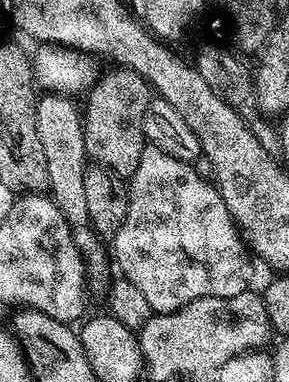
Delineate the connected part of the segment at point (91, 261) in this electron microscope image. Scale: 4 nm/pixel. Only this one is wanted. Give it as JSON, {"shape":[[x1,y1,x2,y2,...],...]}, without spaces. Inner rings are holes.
{"shape":[[44,94,36,102,36,129,38,138,42,138,42,154,46,154,46,174,48,175,46,188,52,201,58,206,58,210,62,210,62,214,72,225,78,250,84,253,91,287,103,289,109,279,110,256,106,251,105,241,89,227,86,190,82,190,82,178,88,160,88,151,84,145,84,118,81,109,75,108,68,100,71,99,64,94]]}

